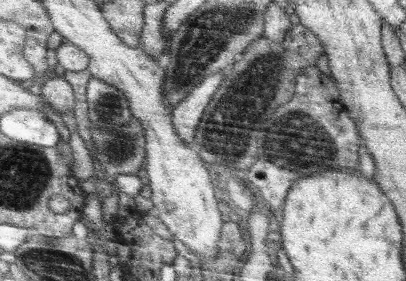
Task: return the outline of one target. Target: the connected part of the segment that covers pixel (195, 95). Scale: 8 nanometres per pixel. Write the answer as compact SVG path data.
M228 71L224 73L215 73L214 76L209 76L199 84L181 104L174 107L171 113L173 118L174 128L178 132L178 136L187 144L192 144L194 135L201 122L203 113L214 93L221 86L221 82L226 77Z

